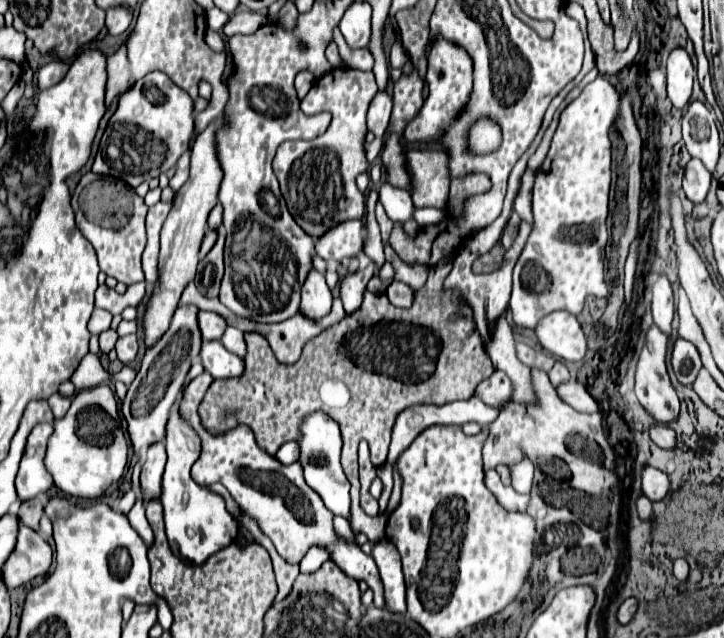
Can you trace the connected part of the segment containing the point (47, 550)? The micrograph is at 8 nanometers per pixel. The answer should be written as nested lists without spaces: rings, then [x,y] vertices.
[[[22,526],[18,534],[18,544],[10,558],[4,562],[4,582],[12,590],[16,586],[22,586],[30,582],[36,576],[42,576],[48,572],[52,564],[52,548],[48,542],[40,538],[34,530]]]

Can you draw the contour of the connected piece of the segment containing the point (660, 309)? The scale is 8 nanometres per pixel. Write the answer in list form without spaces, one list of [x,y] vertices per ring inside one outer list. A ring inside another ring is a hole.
[[[658,276],[652,284],[652,314],[654,314],[654,324],[670,336],[672,332],[672,318],[674,318],[674,294],[670,288],[670,282],[666,276]]]

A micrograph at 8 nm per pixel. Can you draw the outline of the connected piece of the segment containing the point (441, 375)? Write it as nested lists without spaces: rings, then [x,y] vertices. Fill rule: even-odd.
[[[452,258],[441,261],[438,266],[430,268],[428,282],[422,290],[416,292],[416,300],[410,310],[400,310],[390,304],[386,294],[364,294],[364,304],[358,312],[348,314],[336,326],[324,330],[320,336],[310,340],[304,346],[300,360],[292,366],[280,364],[274,358],[274,352],[264,336],[246,334],[248,354],[246,354],[246,372],[242,378],[214,380],[208,388],[206,396],[200,402],[198,414],[202,426],[212,434],[224,434],[232,430],[236,424],[246,424],[256,436],[256,444],[276,456],[278,448],[294,440],[300,434],[302,418],[316,410],[334,418],[342,432],[342,468],[352,484],[352,490],[360,490],[358,482],[358,456],[356,448],[360,440],[386,440],[390,442],[390,432],[398,412],[418,402],[434,402],[446,404],[454,400],[468,400],[474,396],[476,386],[490,378],[494,366],[484,348],[484,342],[474,326],[472,308],[466,304],[458,290],[444,290],[440,269],[452,267]]]

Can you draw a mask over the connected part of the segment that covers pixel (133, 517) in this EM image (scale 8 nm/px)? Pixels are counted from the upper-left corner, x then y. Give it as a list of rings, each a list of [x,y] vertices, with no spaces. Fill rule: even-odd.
[[[138,498],[134,508],[128,512],[128,520],[132,524],[132,528],[140,534],[140,538],[146,542],[146,546],[152,546],[154,544],[154,534],[152,534],[152,528],[146,520],[146,514],[144,514],[144,502]]]

